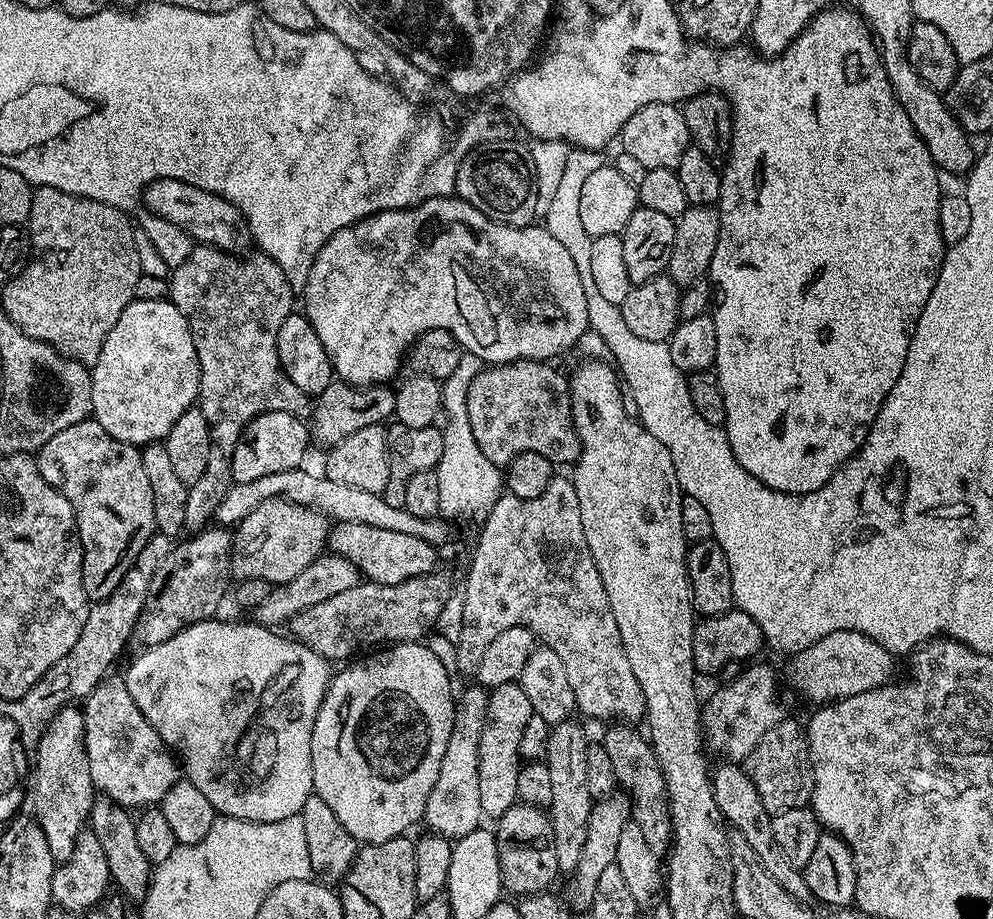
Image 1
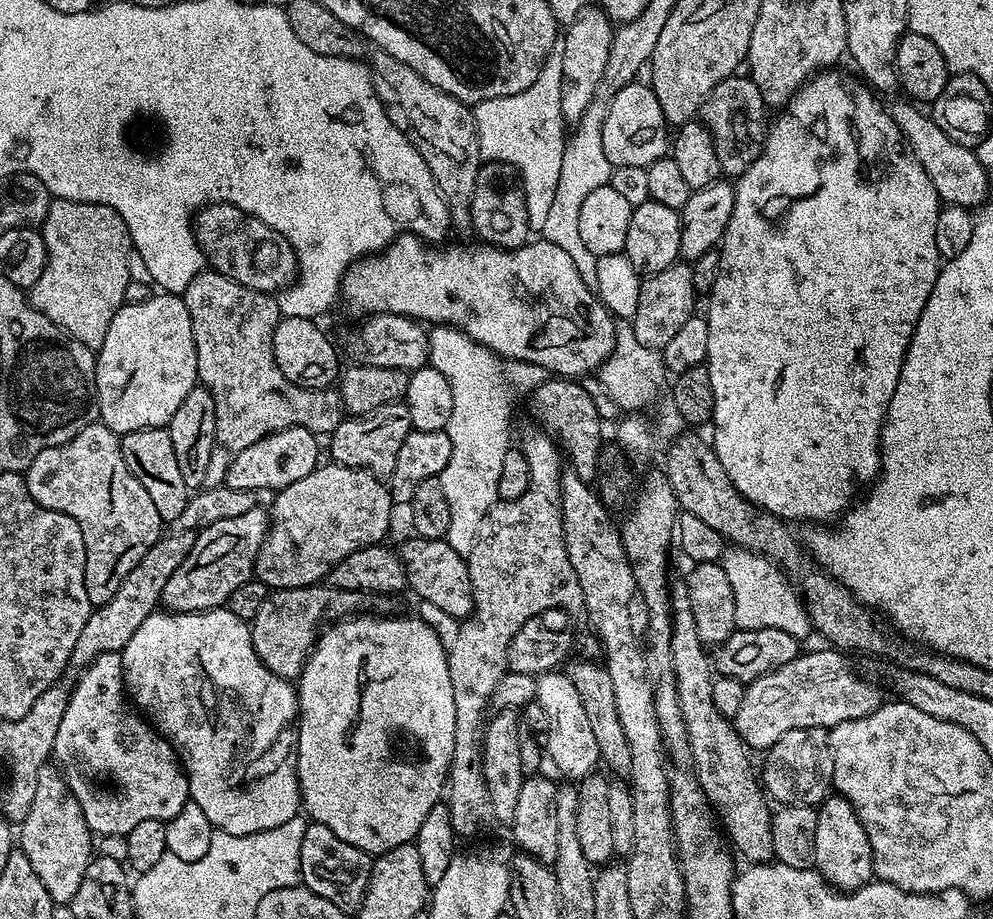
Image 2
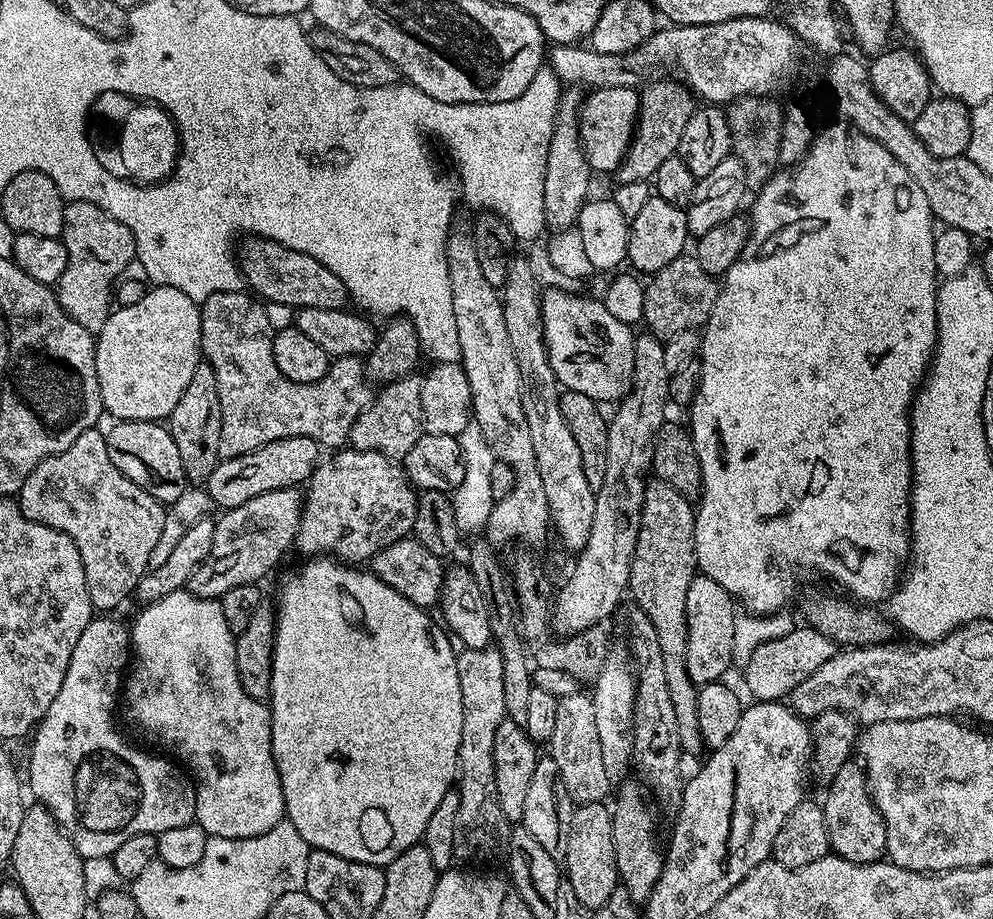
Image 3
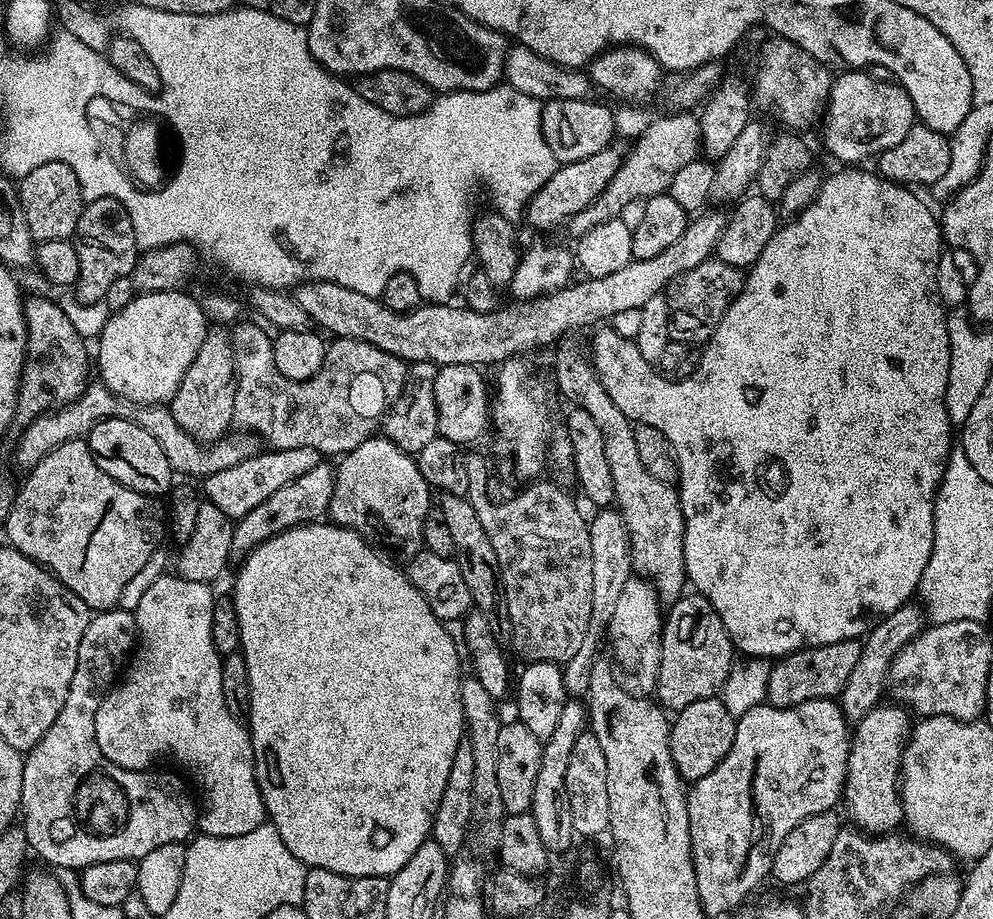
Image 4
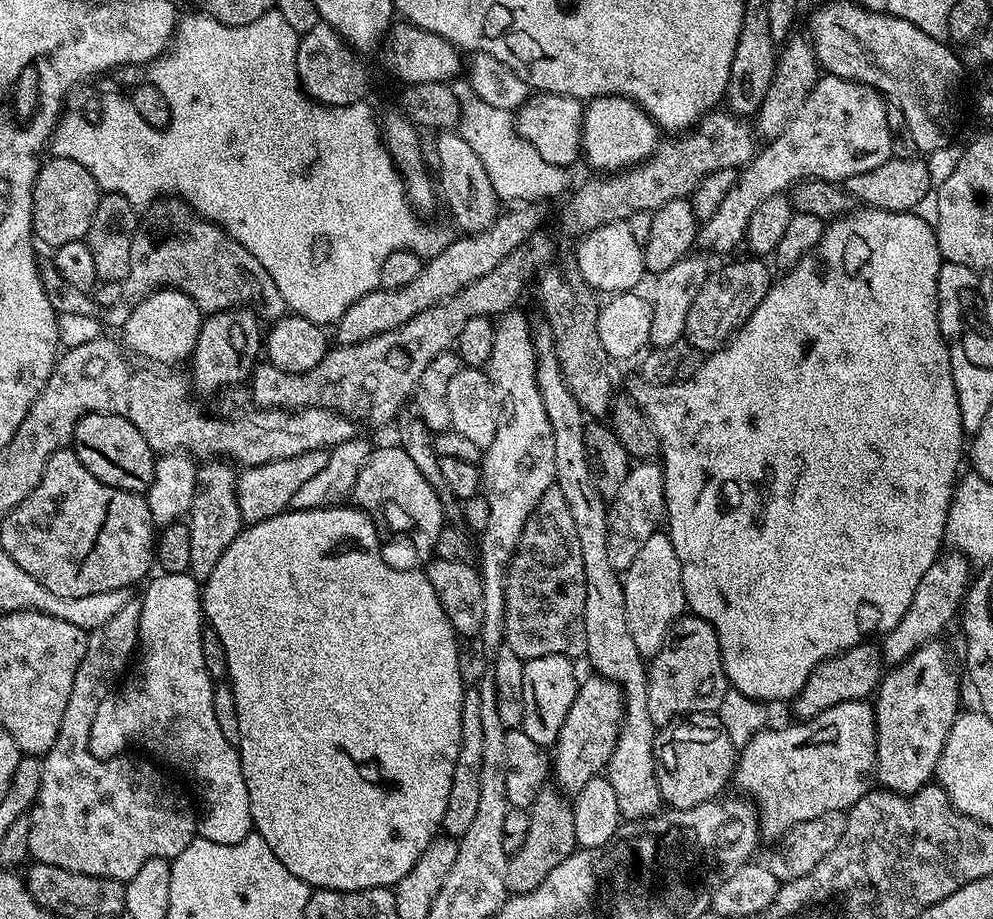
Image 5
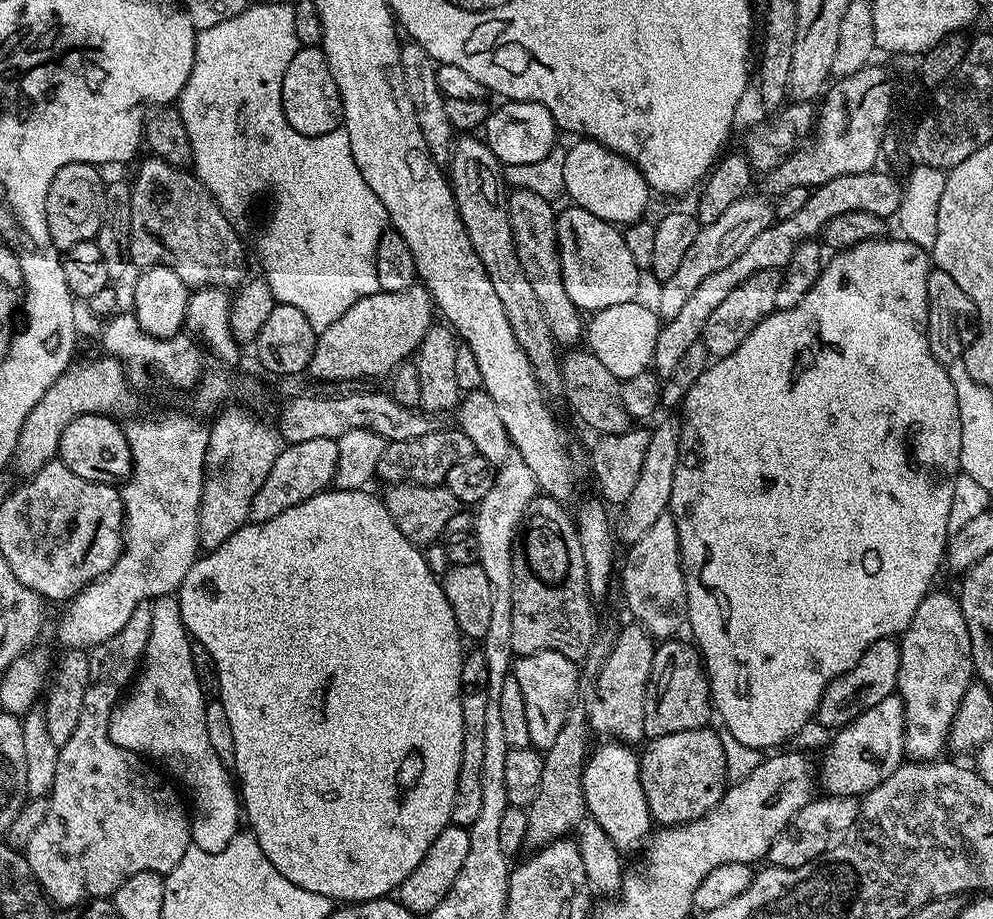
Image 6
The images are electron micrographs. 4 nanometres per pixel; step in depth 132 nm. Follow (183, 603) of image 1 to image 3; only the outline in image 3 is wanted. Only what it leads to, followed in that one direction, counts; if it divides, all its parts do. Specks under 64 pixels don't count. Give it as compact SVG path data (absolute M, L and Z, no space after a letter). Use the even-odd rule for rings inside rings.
M283 488L270 490L270 494L258 494L258 498L250 498L250 502L242 502L242 506L229 508L223 513L224 517L216 520L214 530L214 546L210 546L210 554L194 570L186 585L187 591L198 598L219 600L226 590L234 590L234 586L255 584L263 581L263 576L283 558L296 543L296 535L300 529L300 518L304 506L304 498L300 488Z

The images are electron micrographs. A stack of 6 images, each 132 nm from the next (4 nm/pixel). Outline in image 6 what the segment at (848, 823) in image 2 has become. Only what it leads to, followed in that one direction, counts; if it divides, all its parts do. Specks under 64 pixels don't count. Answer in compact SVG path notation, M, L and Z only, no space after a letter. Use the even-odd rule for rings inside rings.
M933 590L914 610L910 626L899 637L900 661L898 662L898 682L896 692L904 703L904 755L912 762L935 760L950 740L952 723L958 714L958 706L966 690L974 682L972 667L972 647L970 630L966 630L966 618L960 609L959 599L948 592Z

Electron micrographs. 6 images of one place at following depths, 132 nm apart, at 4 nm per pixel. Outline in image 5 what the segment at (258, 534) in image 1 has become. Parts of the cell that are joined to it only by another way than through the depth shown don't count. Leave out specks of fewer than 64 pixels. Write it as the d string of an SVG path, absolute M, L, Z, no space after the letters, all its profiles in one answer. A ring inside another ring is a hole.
M399 446L393 448L373 447L367 462L354 482L351 494L355 507L363 508L369 516L384 524L392 532L405 532L416 552L428 558L436 551L438 534L446 527L446 515L442 501L422 476L413 459Z

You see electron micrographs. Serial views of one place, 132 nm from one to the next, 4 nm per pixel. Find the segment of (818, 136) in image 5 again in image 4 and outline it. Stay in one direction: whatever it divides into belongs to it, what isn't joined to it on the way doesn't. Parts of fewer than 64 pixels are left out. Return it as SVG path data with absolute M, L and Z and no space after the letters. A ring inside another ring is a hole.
M844 70L832 82L826 107L822 113L824 148L844 166L856 166L867 156L879 157L880 153L898 146L912 125L917 123L912 100L902 85L891 79L875 80L864 70ZM708 211L693 215L686 230L682 230L682 238L678 238L674 246L666 246L666 250L654 254L654 258L630 259L622 266L622 270L601 277L577 279L546 296L538 296L516 306L520 308L501 306L494 312L471 312L466 306L455 308L452 302L428 302L410 312L395 312L375 296L358 294L356 290L346 290L344 286L325 280L309 280L307 284L298 284L294 295L298 306L306 310L309 321L317 329L325 333L333 332L331 335L341 340L361 340L413 364L434 362L437 366L495 365L524 354L520 352L532 352L547 344L555 345L575 328L591 329L597 322L612 321L614 314L646 306L646 301L661 295L674 278L706 262L715 253L726 216L724 212Z

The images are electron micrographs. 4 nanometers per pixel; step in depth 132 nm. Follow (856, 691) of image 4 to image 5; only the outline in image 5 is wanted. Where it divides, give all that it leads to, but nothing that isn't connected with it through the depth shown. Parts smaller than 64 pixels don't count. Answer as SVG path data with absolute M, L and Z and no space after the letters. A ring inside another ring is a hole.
M955 550L949 551L947 554L937 558L930 566L930 570L926 570L926 574L922 574L922 582L918 582L918 590L914 590L914 602L910 602L910 610L906 610L906 614L902 614L902 622L898 622L898 626L883 633L882 659L885 665L901 664L907 656L914 654L914 650L937 639L941 635L939 632L955 616L957 619L970 587L970 575L968 576L970 561L967 556L961 556Z

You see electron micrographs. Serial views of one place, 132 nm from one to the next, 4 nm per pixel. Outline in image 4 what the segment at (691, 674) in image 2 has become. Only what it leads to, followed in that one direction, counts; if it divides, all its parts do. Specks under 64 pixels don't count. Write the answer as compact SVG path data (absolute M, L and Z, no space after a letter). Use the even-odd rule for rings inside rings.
M564 342L556 352L556 388L569 401L569 405L586 410L602 434L606 445L606 463L614 474L614 501L629 536L629 554L632 571L656 589L657 596L671 606L680 599L686 588L684 575L684 515L680 509L680 497L672 484L662 482L642 466L635 449L636 429L631 420L614 406L606 386L598 378L589 353L576 344ZM561 347L561 348L560 348ZM560 348L560 349L559 349ZM684 588L684 589L683 589Z

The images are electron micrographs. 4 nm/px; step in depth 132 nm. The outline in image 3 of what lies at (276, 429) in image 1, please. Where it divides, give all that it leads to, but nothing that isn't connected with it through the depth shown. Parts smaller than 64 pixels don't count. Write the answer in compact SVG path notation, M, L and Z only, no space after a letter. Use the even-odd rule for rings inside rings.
M295 436L270 442L266 446L258 446L258 450L250 450L250 454L221 460L216 465L214 474L210 474L206 485L213 505L217 509L227 510L242 506L242 502L250 502L250 498L258 498L258 494L270 494L270 490L300 488L311 480L312 471L322 459L320 452L321 445L310 437Z

